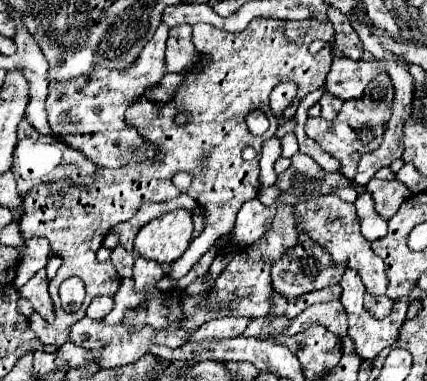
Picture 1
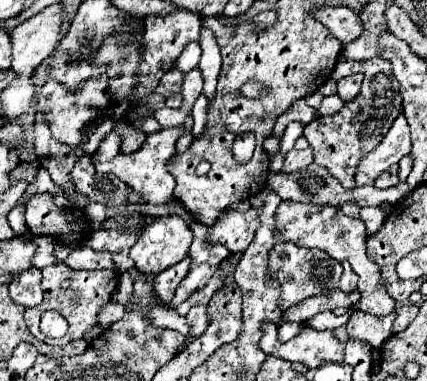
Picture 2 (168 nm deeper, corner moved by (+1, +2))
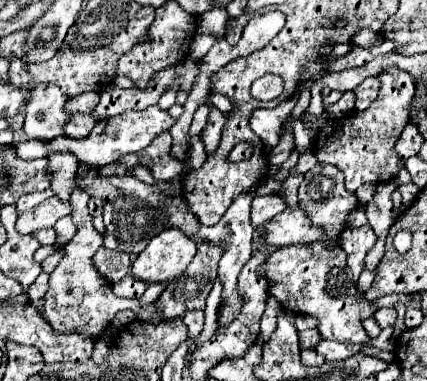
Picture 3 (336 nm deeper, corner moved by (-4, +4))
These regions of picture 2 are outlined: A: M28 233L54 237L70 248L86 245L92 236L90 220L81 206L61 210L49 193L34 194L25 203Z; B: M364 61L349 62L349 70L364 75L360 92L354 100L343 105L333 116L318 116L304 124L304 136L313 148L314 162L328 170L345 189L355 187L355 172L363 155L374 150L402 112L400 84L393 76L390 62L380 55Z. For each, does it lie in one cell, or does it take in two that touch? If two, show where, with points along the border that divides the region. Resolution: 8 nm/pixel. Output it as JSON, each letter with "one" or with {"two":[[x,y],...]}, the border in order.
{"A":"one","B":"one"}

